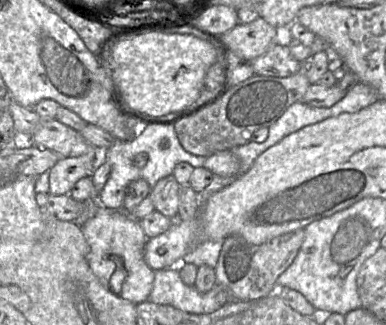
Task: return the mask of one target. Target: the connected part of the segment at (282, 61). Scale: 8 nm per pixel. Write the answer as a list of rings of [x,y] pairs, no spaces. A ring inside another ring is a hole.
[[[273,44],[267,52],[251,61],[255,75],[289,77],[299,72],[301,62],[294,59],[288,46]]]

